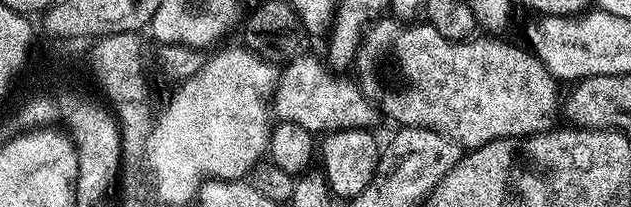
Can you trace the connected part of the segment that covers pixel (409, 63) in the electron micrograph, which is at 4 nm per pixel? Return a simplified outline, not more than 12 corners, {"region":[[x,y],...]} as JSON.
{"region":[[373,23],[356,81],[465,148],[558,125],[524,45]]}

